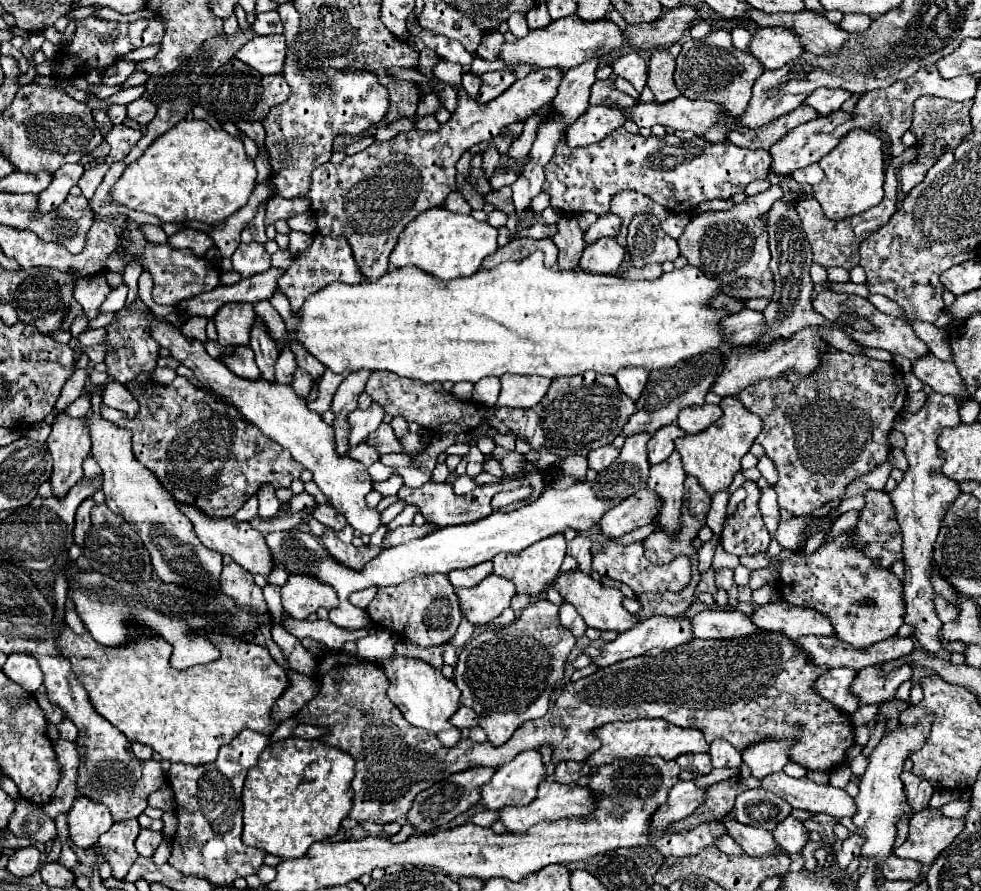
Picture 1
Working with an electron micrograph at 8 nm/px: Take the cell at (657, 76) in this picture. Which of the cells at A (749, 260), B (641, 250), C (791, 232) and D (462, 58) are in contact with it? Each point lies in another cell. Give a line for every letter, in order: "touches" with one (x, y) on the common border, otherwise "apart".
A: apart
B: apart
C: apart
D: apart

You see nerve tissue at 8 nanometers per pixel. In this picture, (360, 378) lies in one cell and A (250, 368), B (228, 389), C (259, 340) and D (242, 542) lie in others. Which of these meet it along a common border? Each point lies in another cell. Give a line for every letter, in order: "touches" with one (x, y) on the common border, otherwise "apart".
A: apart
B: touches (334, 443)
C: apart
D: apart

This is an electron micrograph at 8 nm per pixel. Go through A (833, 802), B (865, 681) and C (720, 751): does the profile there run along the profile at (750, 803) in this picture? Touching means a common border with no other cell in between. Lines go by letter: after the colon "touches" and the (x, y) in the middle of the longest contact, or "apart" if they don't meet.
A: touches (777, 795)
B: apart
C: apart

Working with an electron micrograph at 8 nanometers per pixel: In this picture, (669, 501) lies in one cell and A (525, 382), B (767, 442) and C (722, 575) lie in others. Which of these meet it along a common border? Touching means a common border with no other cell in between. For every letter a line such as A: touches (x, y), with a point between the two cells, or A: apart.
A: apart
B: apart
C: apart

